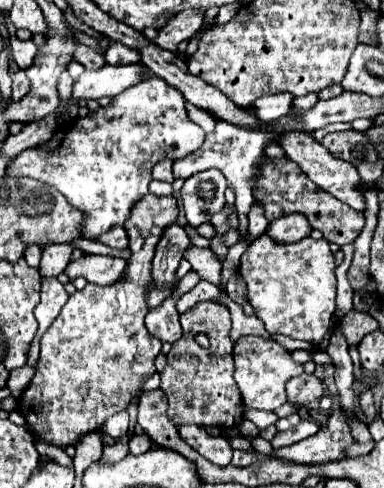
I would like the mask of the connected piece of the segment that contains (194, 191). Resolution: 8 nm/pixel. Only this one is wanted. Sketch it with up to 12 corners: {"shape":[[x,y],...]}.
{"shape":[[215,169],[191,175],[181,189],[189,227],[223,209],[227,179]]}

